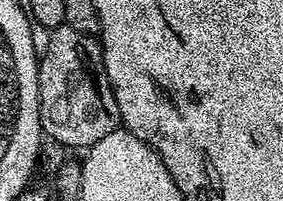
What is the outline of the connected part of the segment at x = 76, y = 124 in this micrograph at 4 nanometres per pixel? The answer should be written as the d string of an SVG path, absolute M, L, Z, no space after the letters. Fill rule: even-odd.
M64 24L51 30L49 48L39 57L39 121L48 138L80 151L120 128L117 99L107 78L98 36L73 31Z

